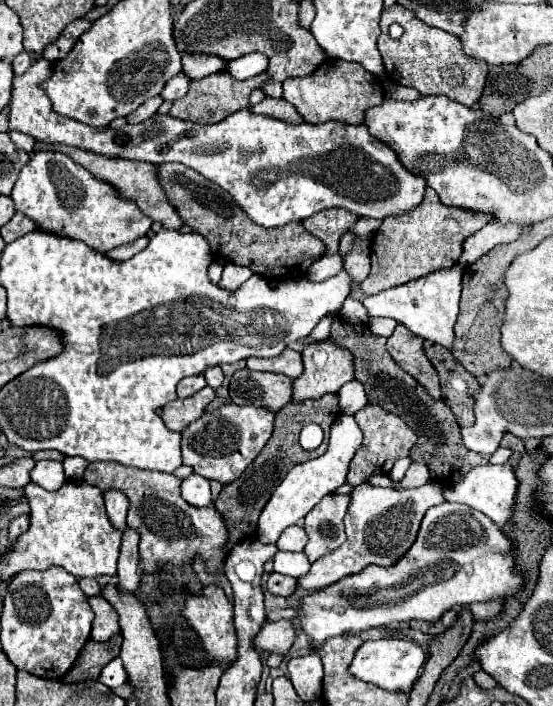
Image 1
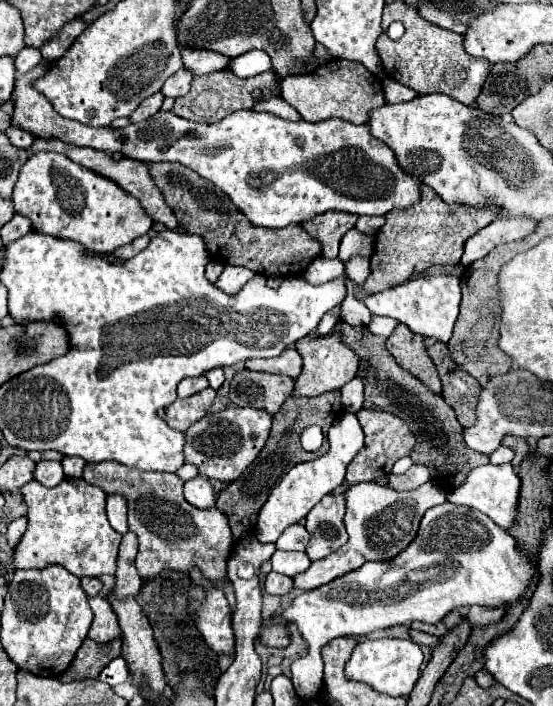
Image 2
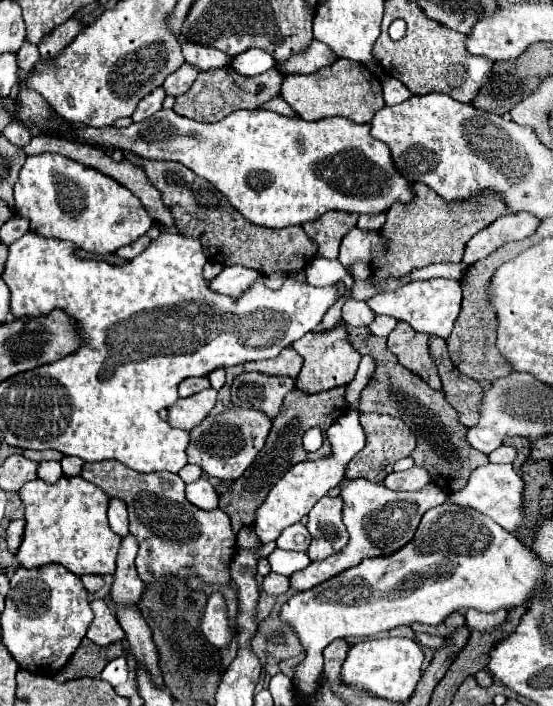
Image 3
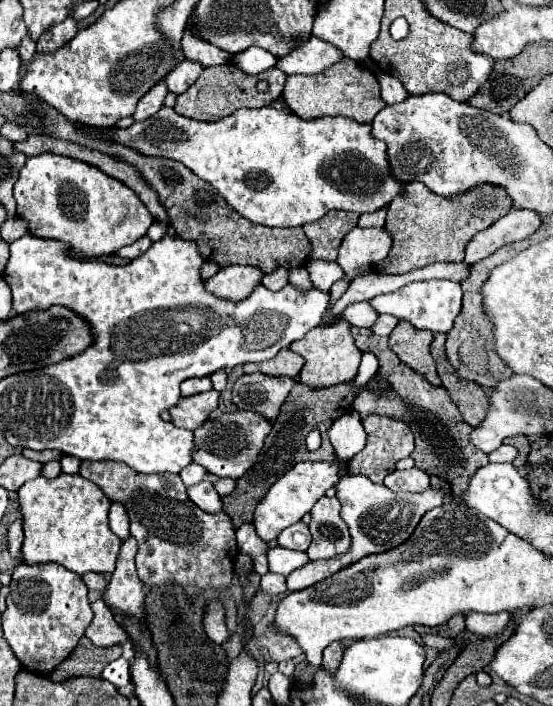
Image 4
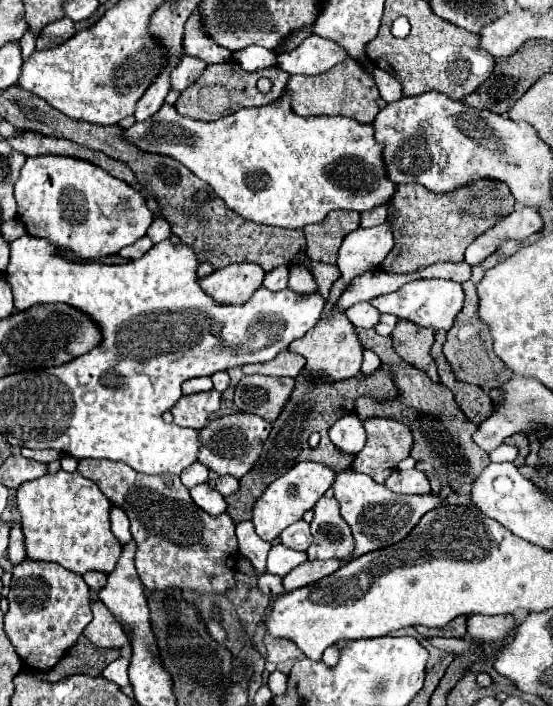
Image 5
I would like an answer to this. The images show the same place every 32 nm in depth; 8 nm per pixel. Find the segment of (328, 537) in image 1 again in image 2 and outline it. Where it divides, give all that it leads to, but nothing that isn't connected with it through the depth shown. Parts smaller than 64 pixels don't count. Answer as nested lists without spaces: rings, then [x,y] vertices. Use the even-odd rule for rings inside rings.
[[[344,494],[324,496],[306,516],[306,530],[310,532],[310,542],[306,546],[308,558],[320,560],[334,550],[338,550],[346,540],[346,528],[344,528],[344,512],[346,512],[346,498]]]

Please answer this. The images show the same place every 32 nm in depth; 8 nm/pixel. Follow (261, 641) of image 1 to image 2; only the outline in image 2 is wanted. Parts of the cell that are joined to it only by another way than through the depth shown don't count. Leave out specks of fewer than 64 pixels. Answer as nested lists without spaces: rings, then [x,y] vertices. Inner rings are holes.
[[[270,624],[258,636],[258,642],[270,648],[286,648],[290,644],[290,632],[286,624]]]

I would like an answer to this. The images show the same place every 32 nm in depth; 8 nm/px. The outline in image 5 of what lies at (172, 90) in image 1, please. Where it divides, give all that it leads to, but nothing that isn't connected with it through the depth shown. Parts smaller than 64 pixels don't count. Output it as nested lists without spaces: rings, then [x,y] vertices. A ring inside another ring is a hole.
[[[182,56],[180,64],[172,70],[172,90],[186,90],[202,72],[204,72],[206,64],[200,58],[192,58],[192,56]]]

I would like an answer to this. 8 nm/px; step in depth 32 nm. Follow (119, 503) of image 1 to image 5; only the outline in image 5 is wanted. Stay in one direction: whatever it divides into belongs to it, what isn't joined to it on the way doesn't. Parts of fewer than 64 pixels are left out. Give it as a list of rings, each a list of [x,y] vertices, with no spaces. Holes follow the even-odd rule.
[[[112,508],[110,510],[110,524],[112,524],[112,532],[114,536],[124,544],[124,542],[130,542],[132,536],[130,536],[130,522],[128,522],[128,516],[122,512],[122,508]]]

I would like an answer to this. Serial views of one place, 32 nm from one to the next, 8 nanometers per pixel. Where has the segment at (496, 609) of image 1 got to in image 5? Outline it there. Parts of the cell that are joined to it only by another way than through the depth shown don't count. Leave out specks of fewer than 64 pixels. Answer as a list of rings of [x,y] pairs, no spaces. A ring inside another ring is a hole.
[[[472,614],[466,620],[468,634],[476,642],[488,642],[488,640],[502,640],[508,634],[508,640],[512,638],[516,630],[514,616],[484,616],[484,614]]]

